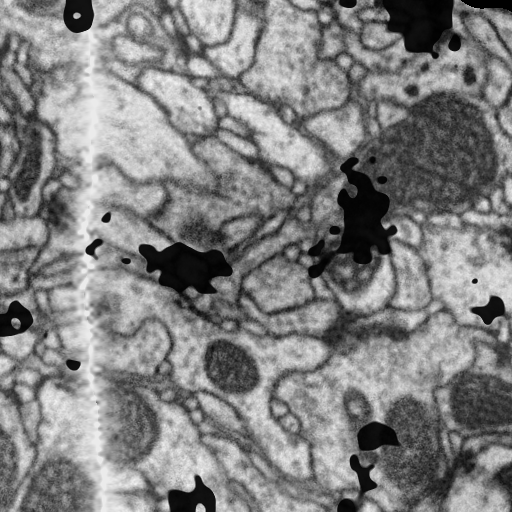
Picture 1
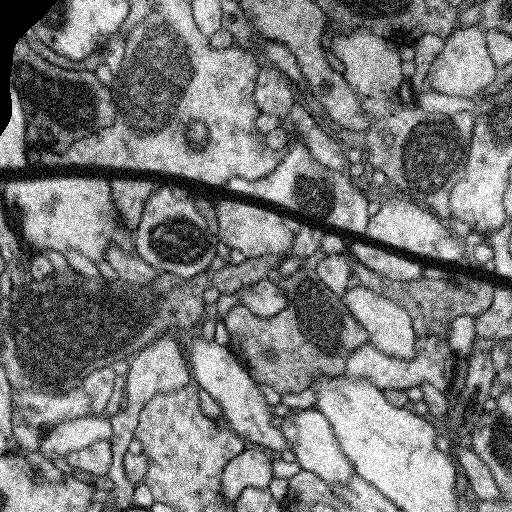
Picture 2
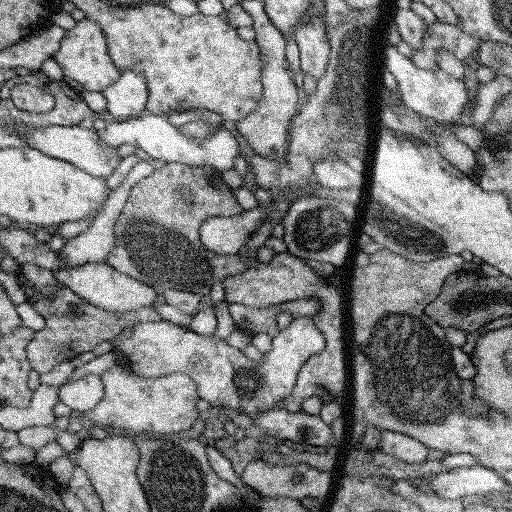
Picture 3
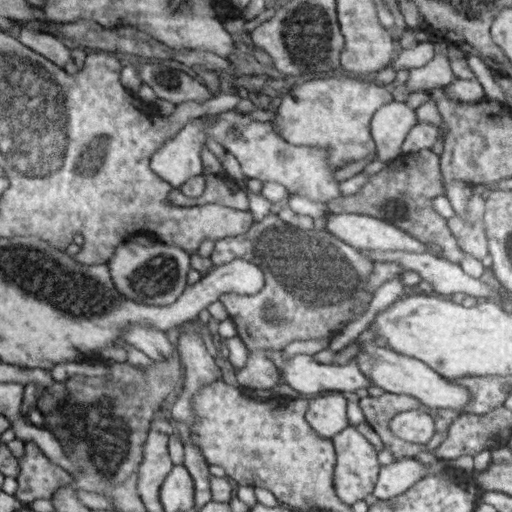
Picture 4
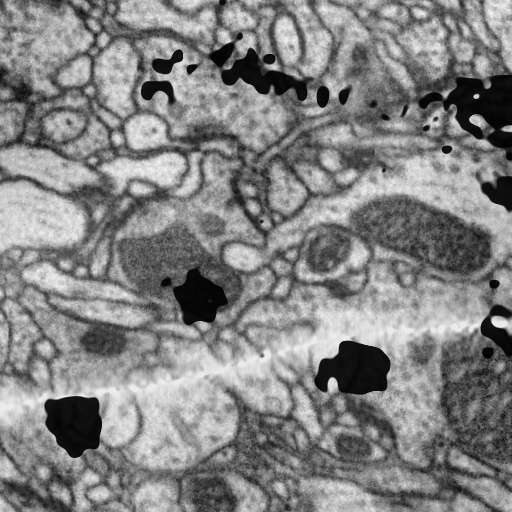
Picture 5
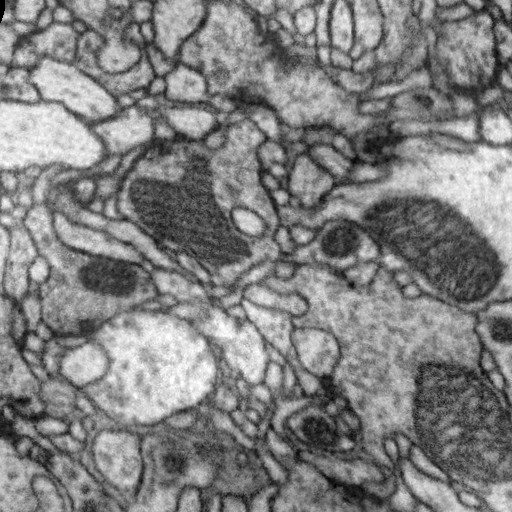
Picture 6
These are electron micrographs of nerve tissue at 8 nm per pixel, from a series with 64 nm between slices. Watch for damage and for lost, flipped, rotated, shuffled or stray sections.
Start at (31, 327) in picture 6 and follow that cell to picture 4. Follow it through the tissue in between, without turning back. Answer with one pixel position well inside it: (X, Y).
(457, 193)

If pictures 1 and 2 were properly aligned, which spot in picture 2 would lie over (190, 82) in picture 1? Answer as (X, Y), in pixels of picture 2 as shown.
(292, 454)

